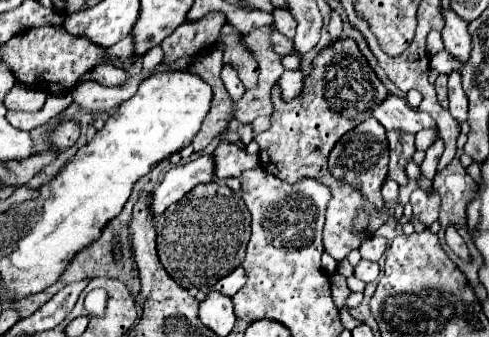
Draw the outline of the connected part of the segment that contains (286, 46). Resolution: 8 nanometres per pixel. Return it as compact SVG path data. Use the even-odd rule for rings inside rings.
M277 30L273 32L273 36L271 36L271 42L273 42L273 48L275 48L275 52L277 52L277 54L281 54L281 56L287 56L287 54L297 54L293 40L285 38L285 36L283 36L283 34L279 34Z

